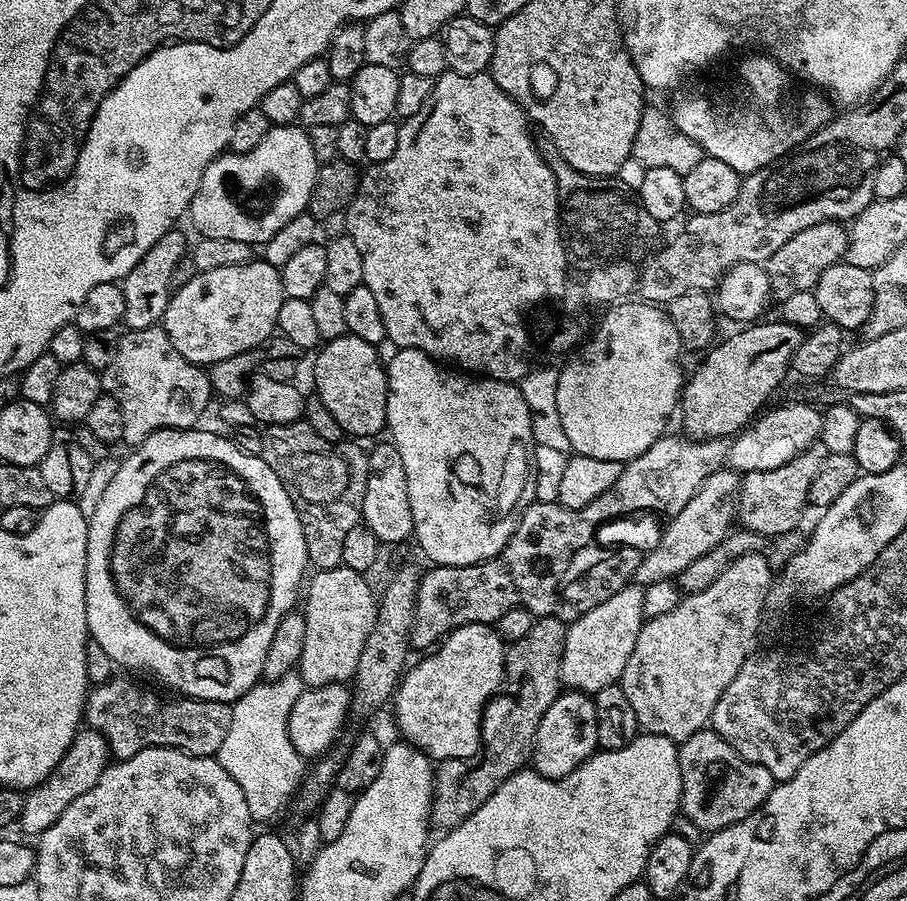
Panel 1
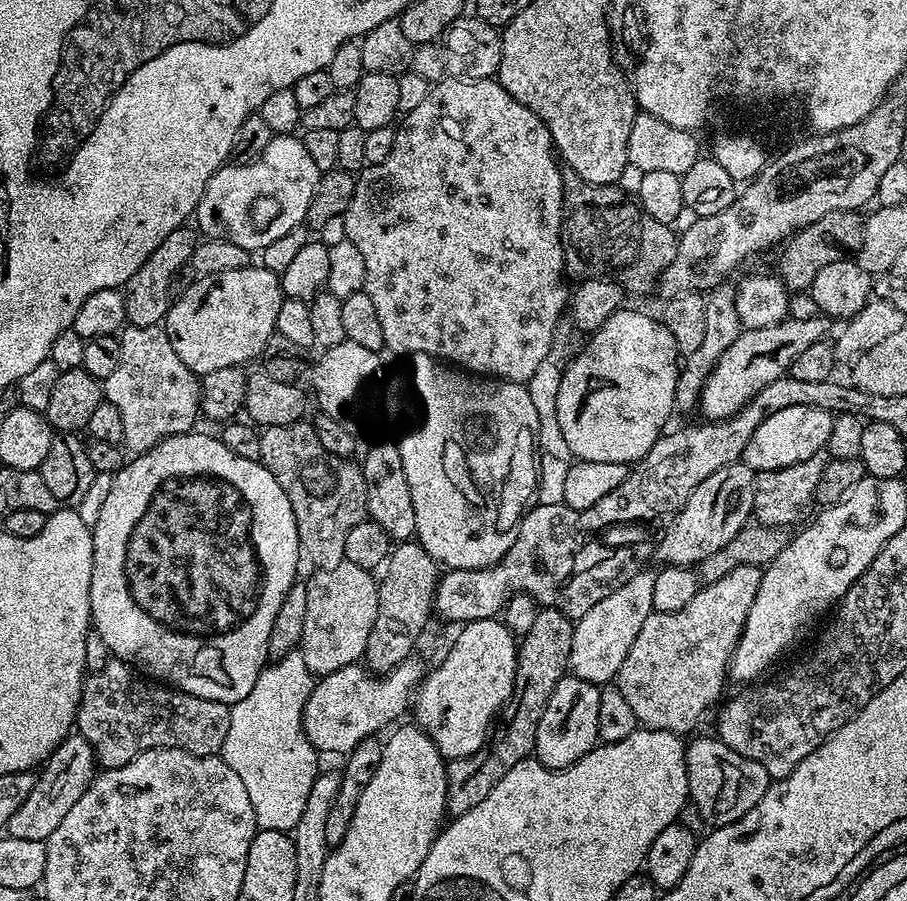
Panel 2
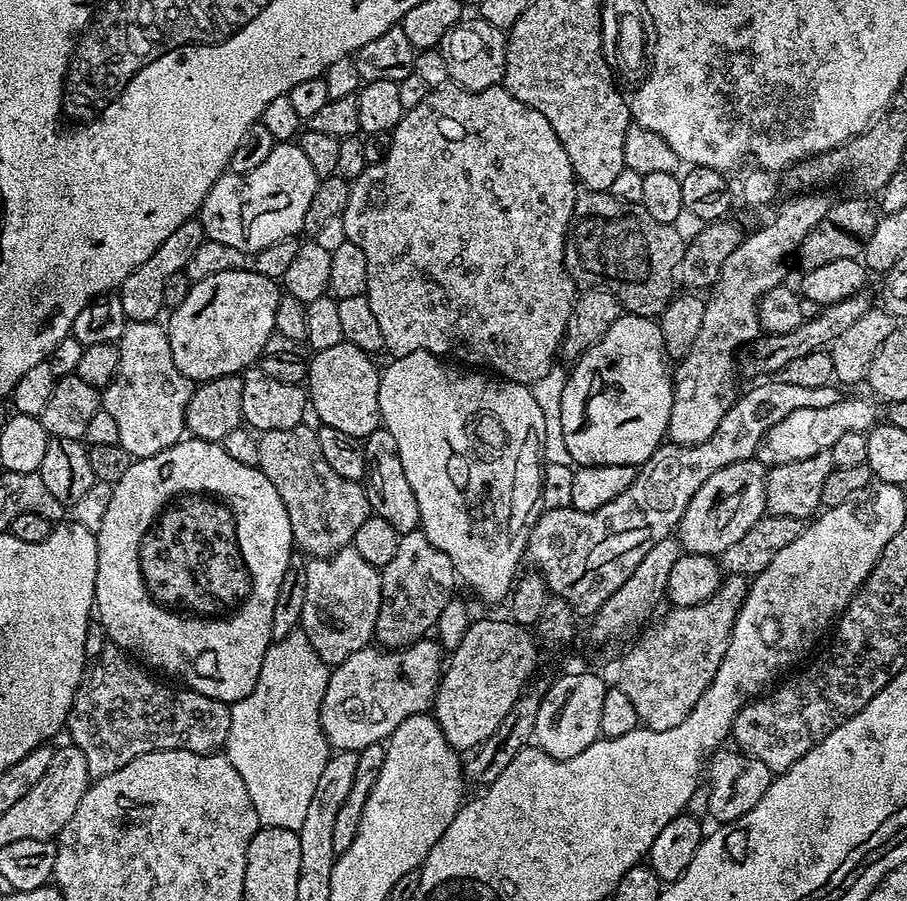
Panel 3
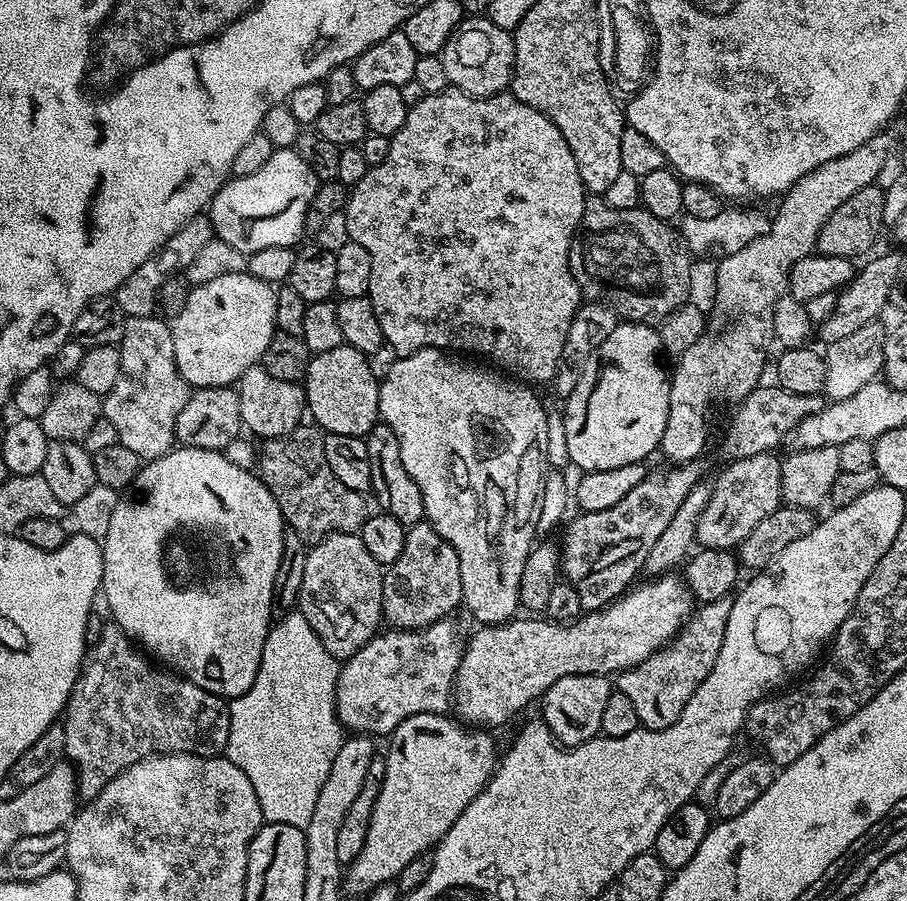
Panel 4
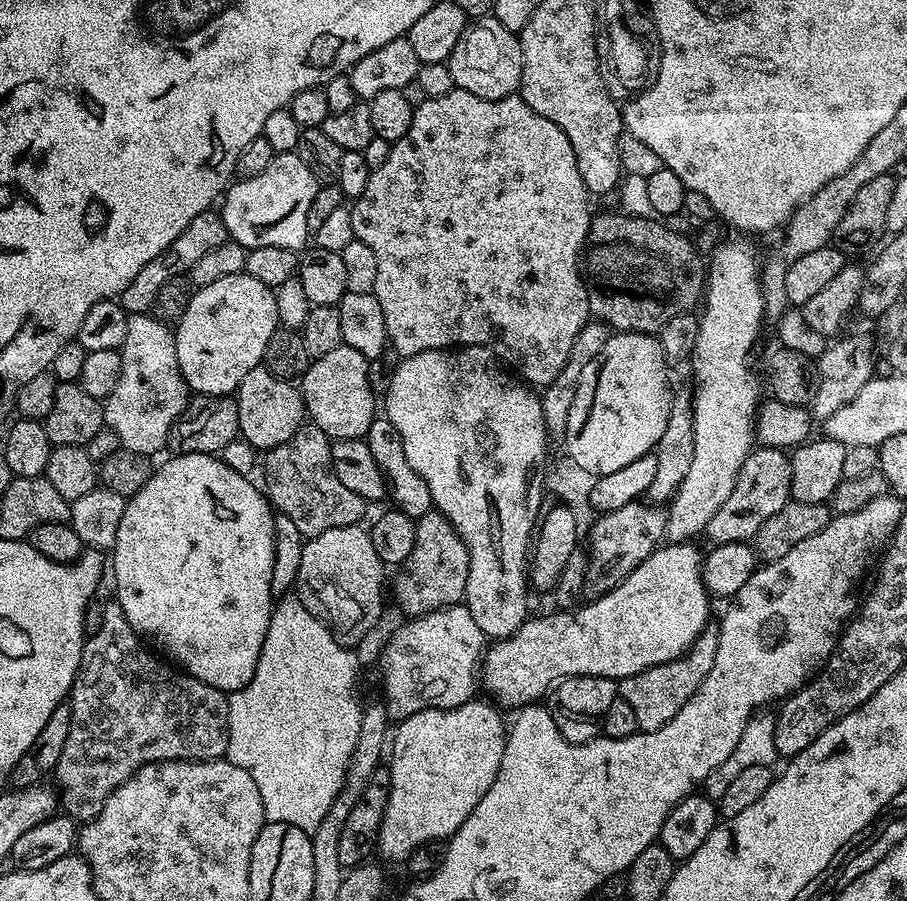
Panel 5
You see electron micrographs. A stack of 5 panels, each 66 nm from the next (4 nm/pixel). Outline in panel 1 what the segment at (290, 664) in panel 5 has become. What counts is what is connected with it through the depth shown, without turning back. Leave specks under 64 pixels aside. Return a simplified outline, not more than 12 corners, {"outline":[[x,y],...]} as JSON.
{"outline":[[289,674],[232,704],[218,759],[253,821],[272,820],[303,781]]}

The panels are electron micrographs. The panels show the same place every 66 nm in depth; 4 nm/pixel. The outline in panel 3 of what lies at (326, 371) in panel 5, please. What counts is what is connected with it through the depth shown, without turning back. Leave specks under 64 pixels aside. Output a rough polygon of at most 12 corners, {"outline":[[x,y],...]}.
{"outline":[[347,342],[311,357],[317,421],[367,438],[381,427],[380,372]]}

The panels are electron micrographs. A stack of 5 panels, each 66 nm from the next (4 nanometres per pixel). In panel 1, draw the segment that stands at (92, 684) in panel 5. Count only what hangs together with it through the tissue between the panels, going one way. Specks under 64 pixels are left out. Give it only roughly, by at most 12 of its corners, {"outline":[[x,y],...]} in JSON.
{"outline":[[97,684],[84,720],[116,760],[216,756],[232,704]]}

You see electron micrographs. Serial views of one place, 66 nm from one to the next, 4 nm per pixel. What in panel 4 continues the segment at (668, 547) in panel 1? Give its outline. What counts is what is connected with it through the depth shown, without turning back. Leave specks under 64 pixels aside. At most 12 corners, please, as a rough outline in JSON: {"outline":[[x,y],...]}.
{"outline":[[781,457],[733,459],[698,518],[700,548],[735,549],[781,507]]}

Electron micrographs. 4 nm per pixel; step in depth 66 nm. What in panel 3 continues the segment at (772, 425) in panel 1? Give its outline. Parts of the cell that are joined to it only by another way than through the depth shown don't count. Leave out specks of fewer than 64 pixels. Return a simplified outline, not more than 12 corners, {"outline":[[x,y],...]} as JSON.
{"outline":[[860,396],[794,410],[762,438],[755,459],[789,464],[867,432],[876,408]]}

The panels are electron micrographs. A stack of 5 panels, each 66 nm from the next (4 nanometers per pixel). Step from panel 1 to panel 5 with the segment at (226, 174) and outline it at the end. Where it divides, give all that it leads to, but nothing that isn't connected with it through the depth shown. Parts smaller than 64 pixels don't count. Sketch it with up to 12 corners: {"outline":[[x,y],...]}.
{"outline":[[296,151],[237,179],[229,241],[303,249],[318,182]]}

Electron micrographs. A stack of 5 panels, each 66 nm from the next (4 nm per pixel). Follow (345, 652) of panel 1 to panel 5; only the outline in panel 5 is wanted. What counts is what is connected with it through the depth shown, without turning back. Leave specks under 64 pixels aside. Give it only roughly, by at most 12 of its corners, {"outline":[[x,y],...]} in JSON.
{"outline":[[368,528],[305,539],[294,592],[339,644],[379,622]]}

